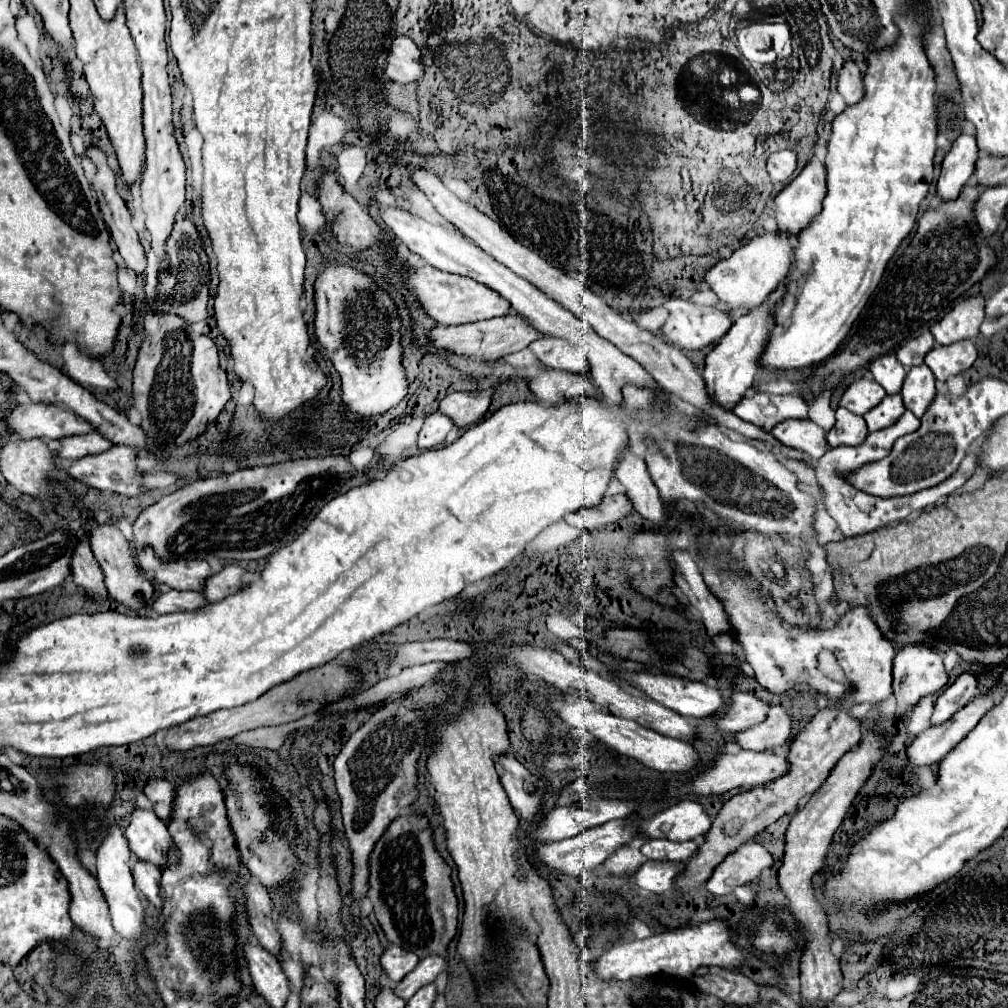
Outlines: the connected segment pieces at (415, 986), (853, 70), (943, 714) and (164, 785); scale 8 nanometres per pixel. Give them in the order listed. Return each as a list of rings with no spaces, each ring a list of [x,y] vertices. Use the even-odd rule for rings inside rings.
[[[430,955],[426,959],[422,959],[414,971],[410,971],[396,987],[394,987],[394,995],[402,997],[404,1001],[410,999],[414,995],[414,991],[418,991],[420,987],[432,983],[442,971],[446,971],[446,961],[438,955]]]
[[[854,61],[844,63],[840,69],[838,77],[838,93],[844,97],[846,105],[856,105],[864,97],[864,85],[862,85],[862,75],[860,69],[856,67]]]
[[[962,673],[958,679],[944,689],[944,693],[936,699],[934,713],[930,723],[938,725],[948,721],[958,709],[962,709],[968,701],[974,699],[978,691],[978,677],[974,673]]]
[[[148,779],[144,785],[144,795],[154,803],[156,817],[168,821],[174,797],[174,785],[164,779]]]

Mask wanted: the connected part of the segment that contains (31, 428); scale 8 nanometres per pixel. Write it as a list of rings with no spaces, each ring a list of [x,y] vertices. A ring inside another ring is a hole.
[[[16,403],[8,409],[6,423],[10,433],[18,435],[20,439],[39,438],[46,443],[51,450],[60,448],[58,440],[64,435],[80,435],[90,433],[94,427],[88,421],[82,421],[66,407],[58,405],[46,405],[46,403]]]

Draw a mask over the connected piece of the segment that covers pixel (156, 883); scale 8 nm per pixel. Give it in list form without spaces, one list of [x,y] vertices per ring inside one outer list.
[[[136,861],[134,869],[132,869],[132,877],[136,883],[136,889],[148,899],[152,901],[152,905],[162,905],[160,897],[158,897],[158,887],[160,887],[160,869],[156,865],[150,865],[146,861]]]

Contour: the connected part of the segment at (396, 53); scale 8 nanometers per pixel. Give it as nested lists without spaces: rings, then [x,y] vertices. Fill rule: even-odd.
[[[394,39],[390,43],[390,53],[384,65],[384,75],[402,85],[420,79],[424,65],[420,63],[418,47],[408,39]]]

